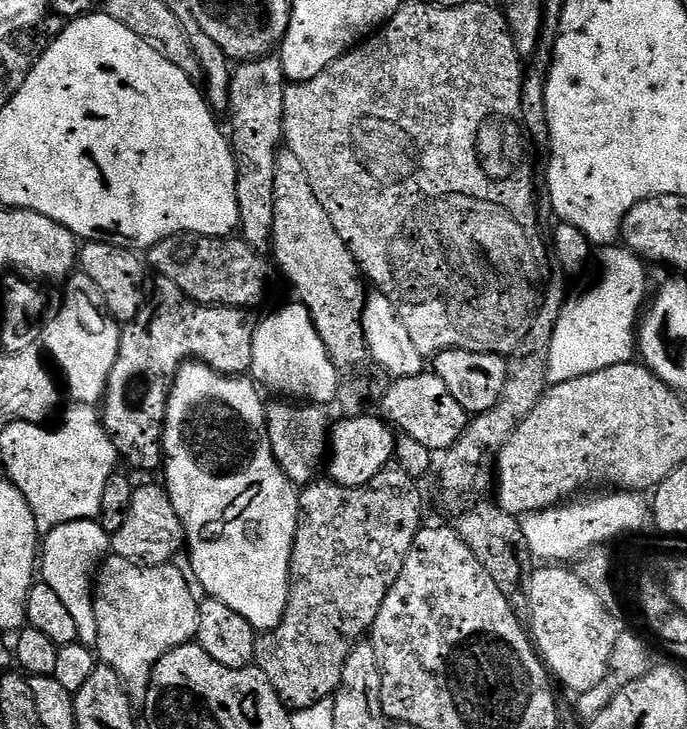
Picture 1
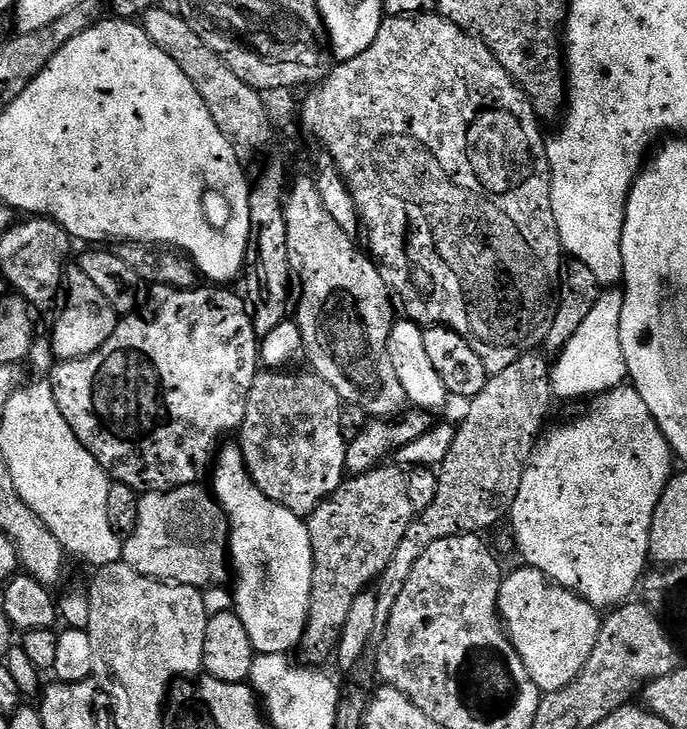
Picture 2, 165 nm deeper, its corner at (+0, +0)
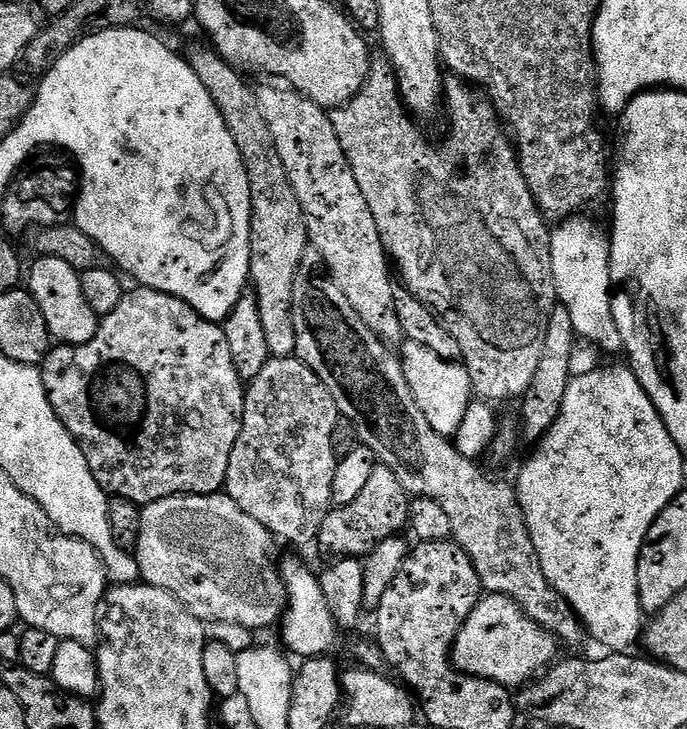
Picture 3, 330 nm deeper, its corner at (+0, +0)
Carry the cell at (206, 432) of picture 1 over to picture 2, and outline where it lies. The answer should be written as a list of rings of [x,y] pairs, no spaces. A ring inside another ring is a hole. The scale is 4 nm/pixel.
[[[225,443],[223,447],[217,451],[214,457],[214,467],[210,472],[210,491],[216,497],[216,503],[220,505],[222,511],[228,516],[228,547],[230,549],[230,568],[234,573],[234,584],[236,580],[236,588],[234,587],[234,611],[238,618],[242,618],[242,626],[246,626],[246,634],[250,634],[250,642],[254,646],[257,654],[262,655],[282,655],[288,654],[299,649],[300,639],[304,637],[304,631],[308,625],[308,611],[310,610],[310,602],[312,601],[312,571],[316,563],[312,561],[312,543],[310,542],[310,534],[305,517],[294,514],[286,506],[282,506],[278,502],[274,502],[270,498],[266,498],[266,494],[262,494],[262,490],[256,485],[251,474],[248,472],[248,461],[244,459],[244,452],[235,443]]]

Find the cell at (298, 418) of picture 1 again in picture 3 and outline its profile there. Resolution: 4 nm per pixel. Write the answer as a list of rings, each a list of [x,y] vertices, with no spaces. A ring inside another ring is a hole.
[[[295,355],[270,358],[258,378],[247,381],[244,394],[244,417],[238,442],[230,454],[230,466],[226,470],[224,488],[226,494],[250,518],[262,522],[273,537],[288,544],[308,544],[319,537],[322,522],[332,511],[332,486],[337,457],[332,449],[334,426],[341,419],[334,394]]]

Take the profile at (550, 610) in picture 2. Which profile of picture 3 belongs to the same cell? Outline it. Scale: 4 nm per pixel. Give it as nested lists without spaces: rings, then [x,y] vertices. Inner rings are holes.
[[[484,594],[470,618],[466,618],[462,630],[458,630],[450,659],[453,668],[468,676],[493,680],[509,690],[516,690],[557,659],[556,648],[556,637],[525,616],[519,604],[502,594]]]

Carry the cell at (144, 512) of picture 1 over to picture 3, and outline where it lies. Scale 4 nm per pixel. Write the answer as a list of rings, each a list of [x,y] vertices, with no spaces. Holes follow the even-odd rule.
[[[227,494],[162,498],[153,504],[143,505],[140,517],[142,518],[142,534],[138,538],[138,546],[134,555],[140,567],[140,580],[143,583],[174,594],[174,598],[182,601],[199,620],[207,623],[228,622],[236,626],[258,630],[258,628],[270,627],[275,620],[277,623],[283,617],[286,607],[286,597],[284,595],[284,580],[280,577],[278,567],[278,555],[276,556],[277,541],[274,539],[272,533],[266,530],[266,526],[262,526],[262,522],[257,522],[256,519],[250,518],[250,514],[246,514],[246,510],[242,510],[242,506],[238,506],[238,502],[234,502]]]

